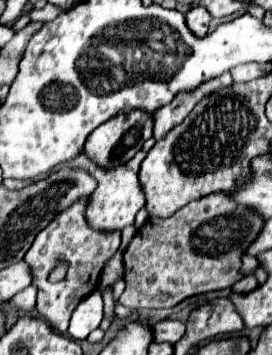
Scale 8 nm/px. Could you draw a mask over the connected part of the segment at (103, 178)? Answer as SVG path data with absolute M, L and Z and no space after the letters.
M139 152L133 160L129 160L127 164L119 166L119 168L111 168L111 170L103 170L97 164L93 164L85 154L79 154L75 160L60 165L60 168L73 168L73 170L85 170L89 172L99 184L95 188L95 192L89 196L87 202L87 224L91 224L91 228L101 230L101 232L113 232L113 230L123 230L125 226L131 226L135 222L137 212L145 206L145 198L137 180L137 172L139 172L139 164L145 158L145 152Z

